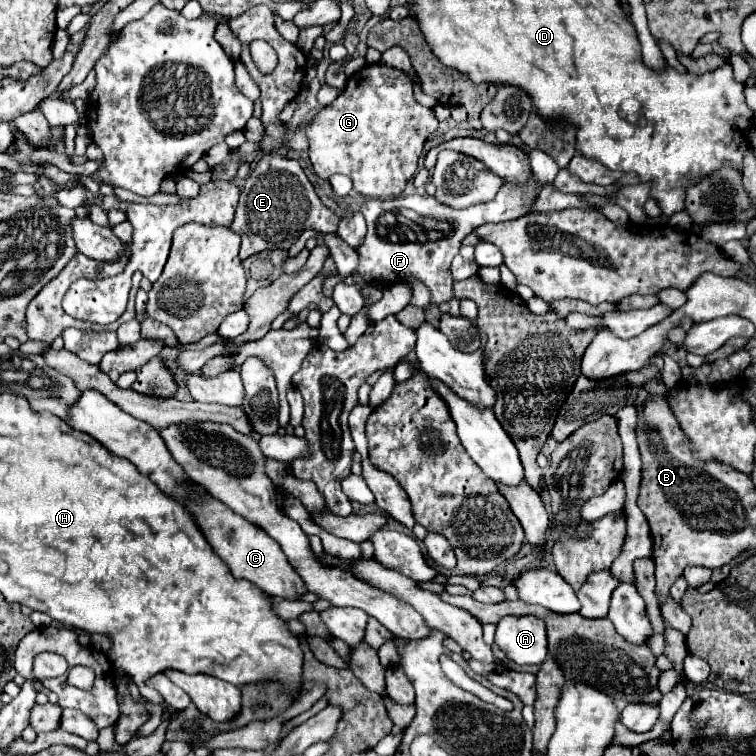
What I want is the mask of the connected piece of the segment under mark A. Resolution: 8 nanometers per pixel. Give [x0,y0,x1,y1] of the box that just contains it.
[496,617,548,665]

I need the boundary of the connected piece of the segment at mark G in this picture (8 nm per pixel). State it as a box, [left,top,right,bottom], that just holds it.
[306,63,438,199]

